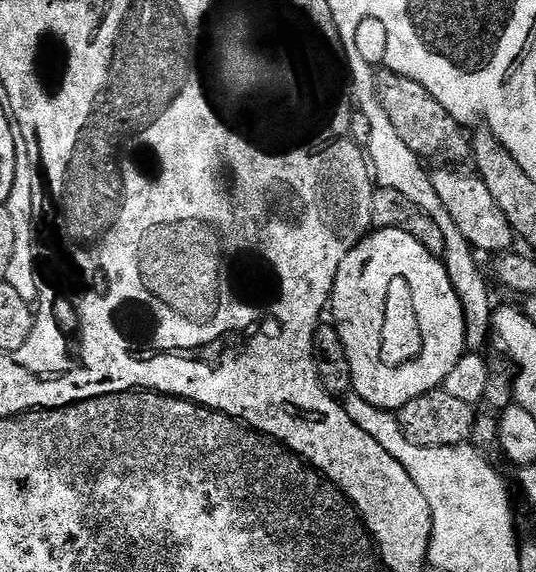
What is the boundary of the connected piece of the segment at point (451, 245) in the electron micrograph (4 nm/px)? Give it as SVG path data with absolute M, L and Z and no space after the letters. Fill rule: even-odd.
M350 35L348 43L342 43L342 51L350 80L351 98L357 110L367 116L371 128L370 143L367 145L366 155L375 184L379 188L391 188L407 196L443 232L445 251L442 254L442 262L465 311L467 322L469 322L466 326L466 336L470 339L486 336L489 338L492 333L494 307L490 305L488 285L476 261L475 256L477 254L474 247L461 234L460 227L457 227L452 220L452 215L449 215L448 211L445 210L444 203L441 202L440 195L436 192L436 187L432 185L429 170L425 170L423 167L425 165L423 160L404 143L404 139L397 134L392 119L385 114L384 107L378 97L375 68L361 58L360 51L357 50L355 35ZM474 321L478 321L478 325L474 324Z

